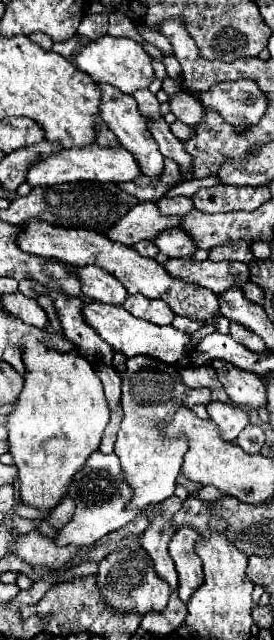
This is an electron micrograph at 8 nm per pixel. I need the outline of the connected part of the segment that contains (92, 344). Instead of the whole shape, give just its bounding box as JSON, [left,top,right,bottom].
[19,281,123,453]

